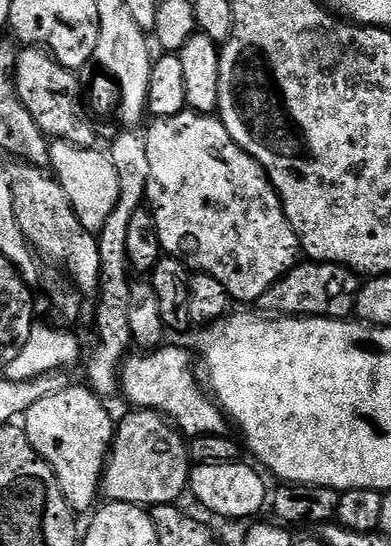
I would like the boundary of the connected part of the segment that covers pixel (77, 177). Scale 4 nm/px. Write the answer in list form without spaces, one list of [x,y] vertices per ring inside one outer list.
[[[53,140],[49,146],[49,168],[52,175],[63,186],[67,198],[71,198],[71,206],[79,222],[83,222],[87,231],[100,234],[107,218],[111,218],[119,202],[119,174],[115,174],[115,166],[109,160],[108,155],[97,148],[80,148],[77,144],[68,144],[66,140]]]

